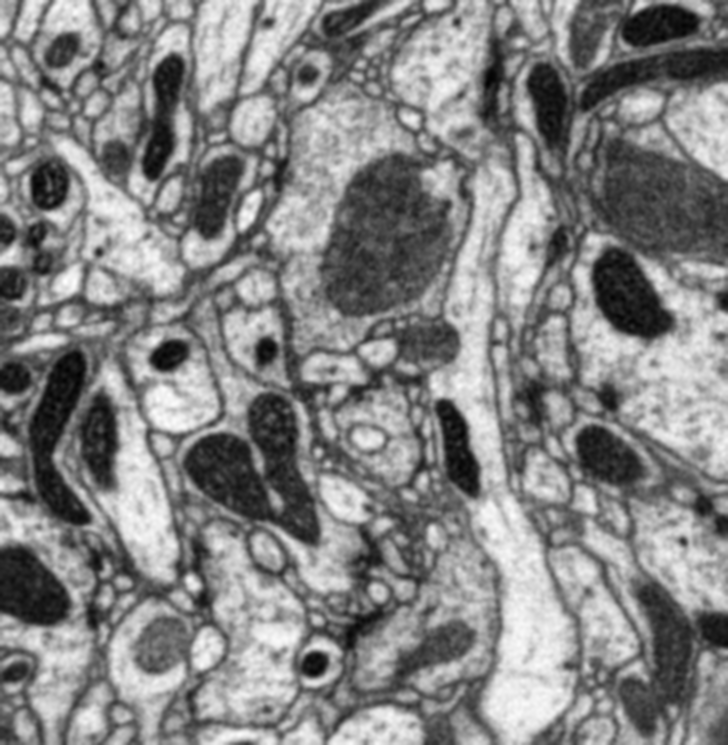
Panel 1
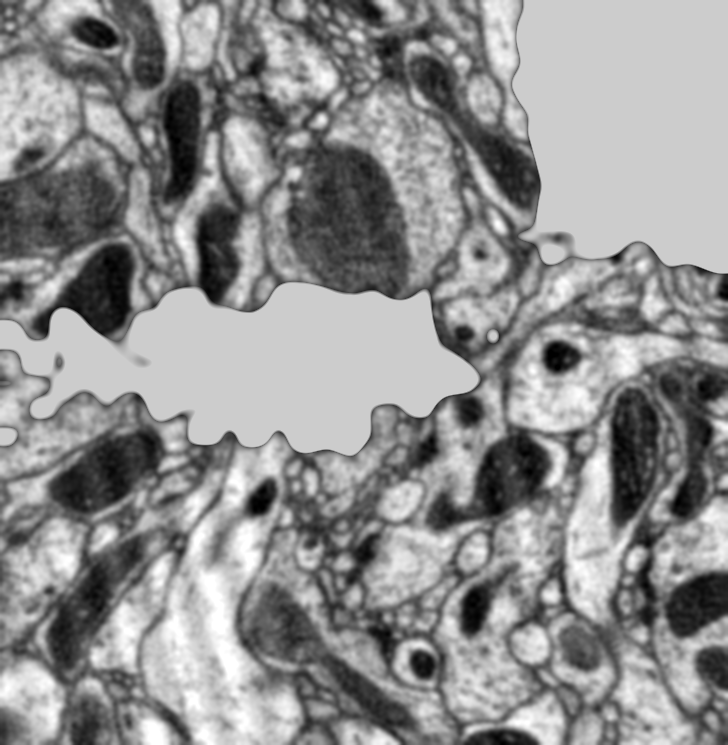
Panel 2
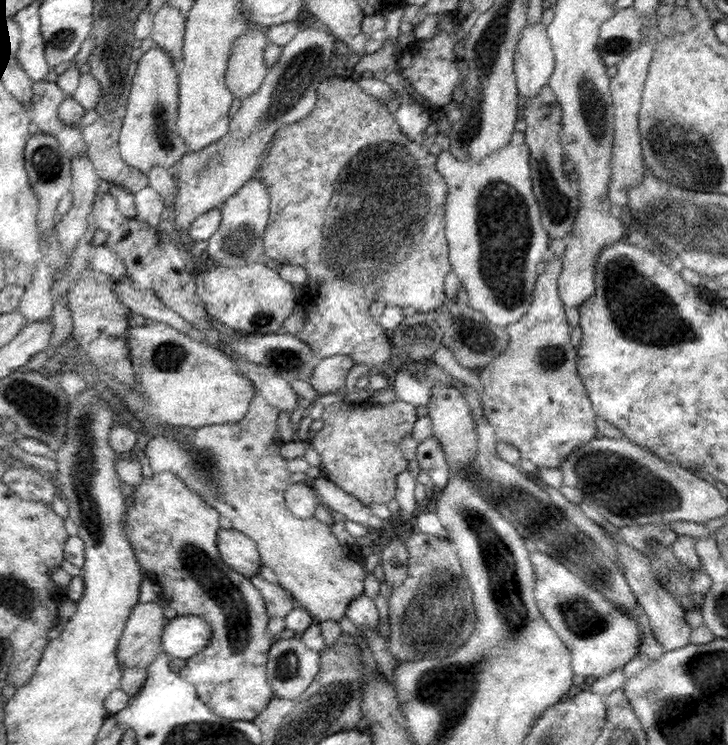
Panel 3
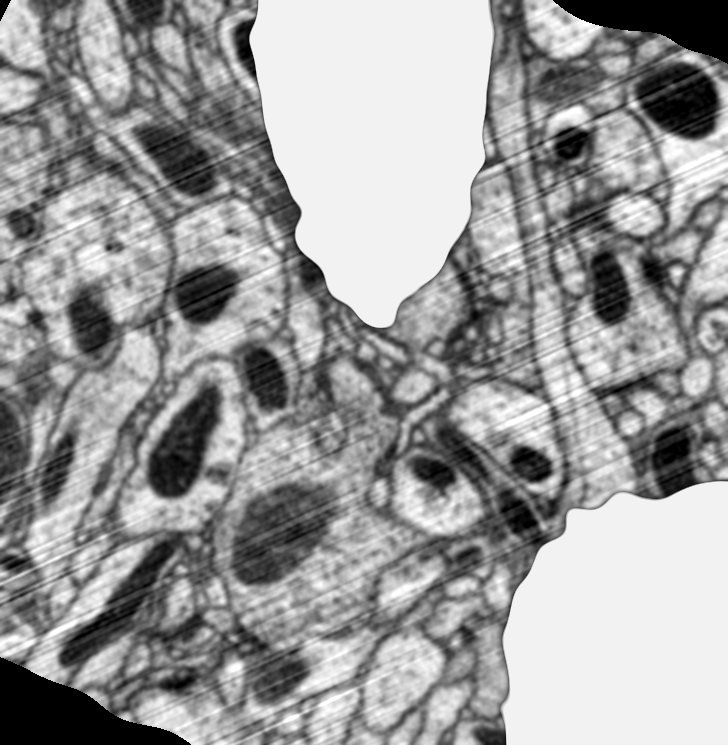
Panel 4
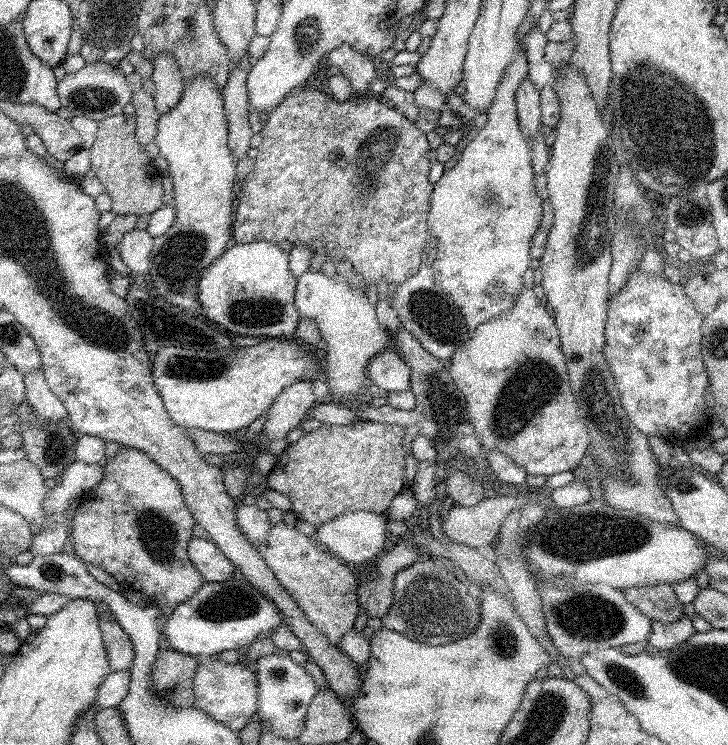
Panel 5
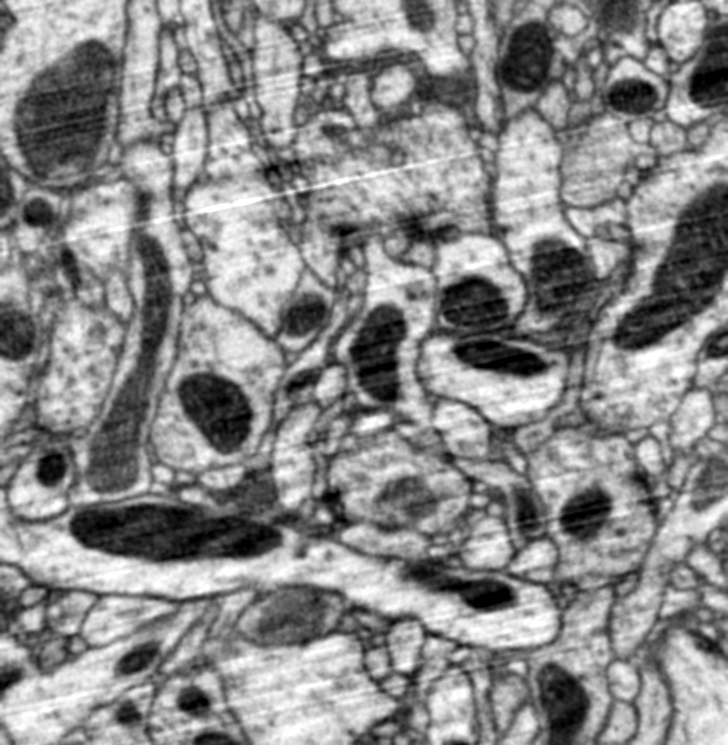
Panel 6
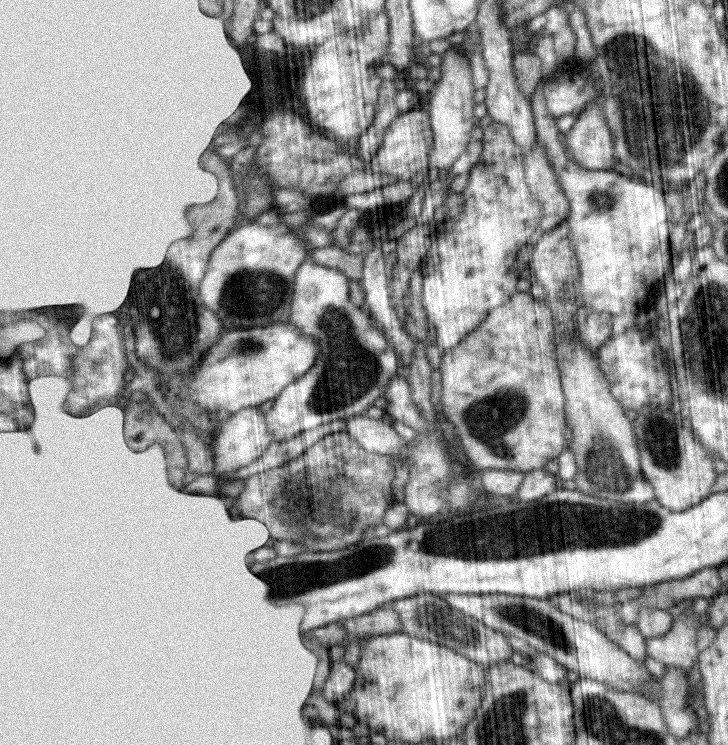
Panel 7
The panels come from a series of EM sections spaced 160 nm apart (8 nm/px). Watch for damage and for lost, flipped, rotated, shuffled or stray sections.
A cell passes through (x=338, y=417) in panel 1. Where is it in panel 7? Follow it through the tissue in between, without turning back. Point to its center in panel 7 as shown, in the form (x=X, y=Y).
(x=325, y=500)

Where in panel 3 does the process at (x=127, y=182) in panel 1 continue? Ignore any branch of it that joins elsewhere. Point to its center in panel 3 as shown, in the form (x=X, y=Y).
(x=149, y=136)

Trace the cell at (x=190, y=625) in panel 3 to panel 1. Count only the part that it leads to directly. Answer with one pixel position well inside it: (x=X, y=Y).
(x=208, y=648)

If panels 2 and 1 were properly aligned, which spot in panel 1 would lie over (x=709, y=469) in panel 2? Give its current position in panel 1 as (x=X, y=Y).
(x=18, y=469)

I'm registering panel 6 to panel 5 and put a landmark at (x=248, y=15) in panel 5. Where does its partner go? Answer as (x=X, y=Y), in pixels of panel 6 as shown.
(x=479, y=15)

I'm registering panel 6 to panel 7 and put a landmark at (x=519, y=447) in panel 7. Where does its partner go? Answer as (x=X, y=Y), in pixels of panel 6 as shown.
(x=208, y=447)

